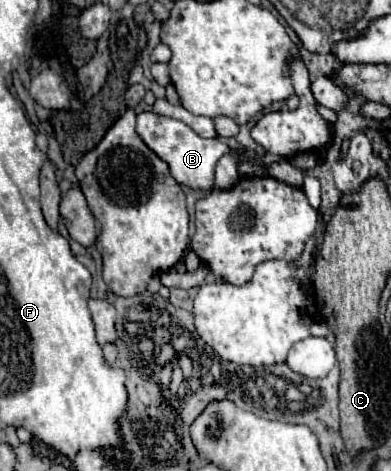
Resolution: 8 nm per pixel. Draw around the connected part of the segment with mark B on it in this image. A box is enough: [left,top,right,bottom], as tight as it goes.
[136,112,230,190]

